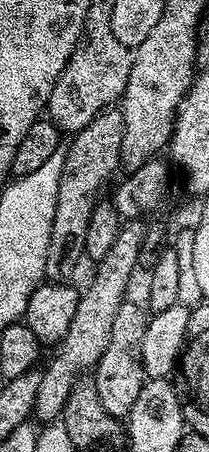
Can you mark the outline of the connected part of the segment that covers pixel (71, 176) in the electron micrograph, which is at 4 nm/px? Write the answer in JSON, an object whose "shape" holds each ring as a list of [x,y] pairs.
{"shape":[[[108,109],[102,111],[85,129],[74,132],[71,144],[66,144],[63,151],[63,164],[61,165],[61,181],[57,181],[57,205],[53,213],[51,222],[51,232],[49,233],[49,249],[45,253],[44,276],[51,281],[67,281],[72,277],[71,270],[75,267],[78,259],[84,258],[83,250],[85,249],[85,233],[89,229],[89,217],[95,204],[100,202],[101,195],[99,190],[106,185],[111,179],[111,174],[115,170],[120,170],[121,160],[121,141],[123,140],[123,112],[119,109]]]}

